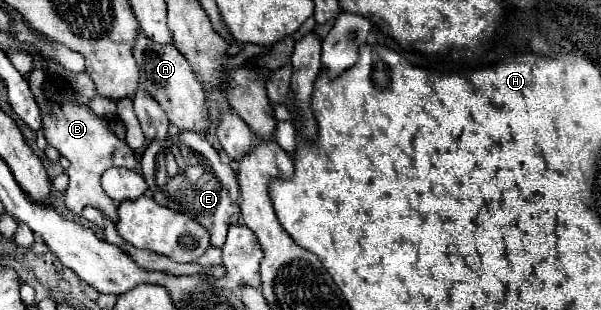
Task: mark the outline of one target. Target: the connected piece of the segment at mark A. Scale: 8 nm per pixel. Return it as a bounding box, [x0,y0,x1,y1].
[133,35,211,133]

